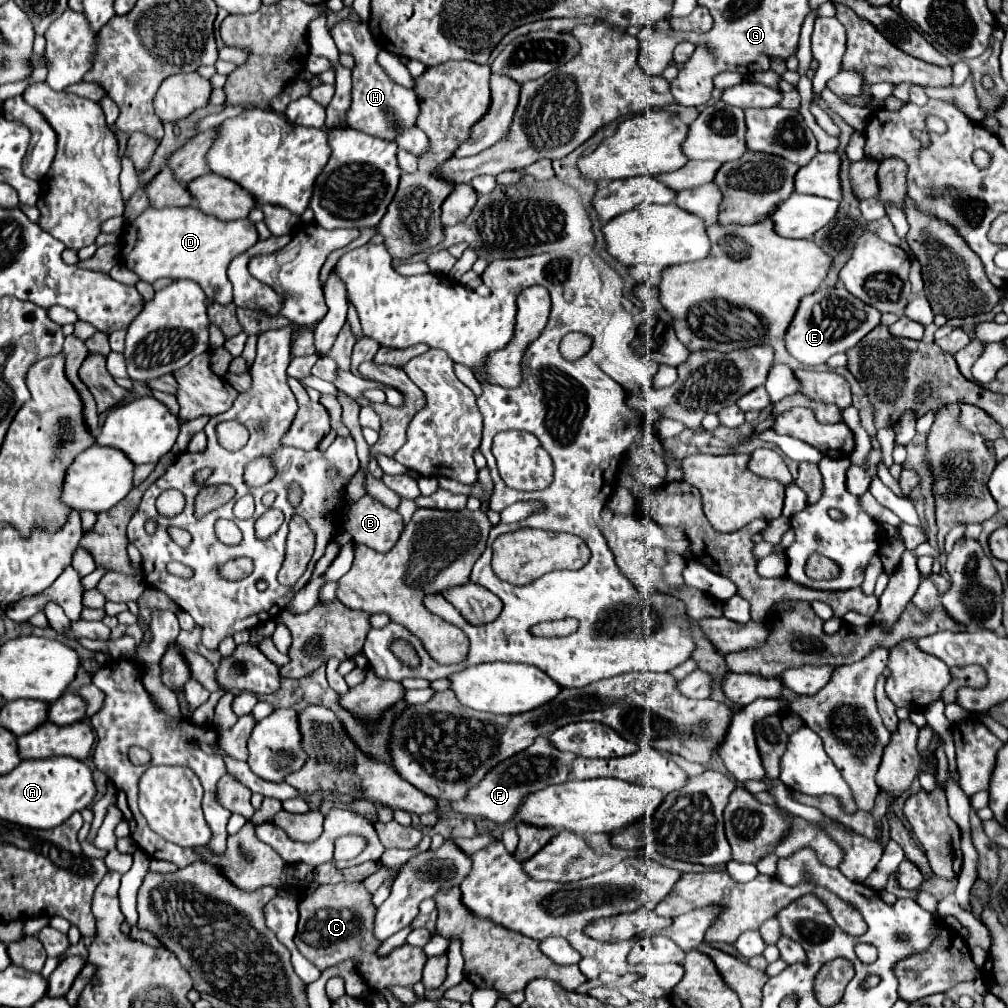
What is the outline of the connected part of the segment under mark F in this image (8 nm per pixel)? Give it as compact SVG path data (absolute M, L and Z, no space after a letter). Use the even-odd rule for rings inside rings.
M538 737L528 749L520 751L518 755L498 763L482 781L478 787L470 789L468 797L464 801L452 803L458 813L474 815L474 817L486 817L494 823L506 823L518 813L518 807L526 799L526 795L534 793L536 789L544 789L550 785L558 785L570 779L570 765L576 759L574 753L562 753L550 745L548 737Z

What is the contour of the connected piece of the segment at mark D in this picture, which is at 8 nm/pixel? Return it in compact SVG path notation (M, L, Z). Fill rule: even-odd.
M148 207L142 215L138 215L128 227L124 235L124 249L122 249L122 261L128 269L132 269L142 281L154 283L160 277L168 279L192 279L196 281L208 299L212 303L228 305L232 303L232 283L226 277L226 269L234 257L250 249L258 241L258 231L250 219L238 219L238 221L220 221L212 215L202 213L198 207Z

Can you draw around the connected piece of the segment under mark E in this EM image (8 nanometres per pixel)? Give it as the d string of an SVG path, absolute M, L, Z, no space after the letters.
M838 283L838 287L818 289L802 299L784 341L790 355L794 355L802 365L816 367L826 363L832 355L852 349L876 325L880 325L880 313L874 307L858 301L858 297L850 295L846 287Z

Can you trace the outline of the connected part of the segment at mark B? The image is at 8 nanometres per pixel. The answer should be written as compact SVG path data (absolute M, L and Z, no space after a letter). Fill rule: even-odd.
M364 495L350 503L343 512L343 528L360 545L368 545L378 553L390 551L402 535L404 521L394 509L384 507L372 495Z

